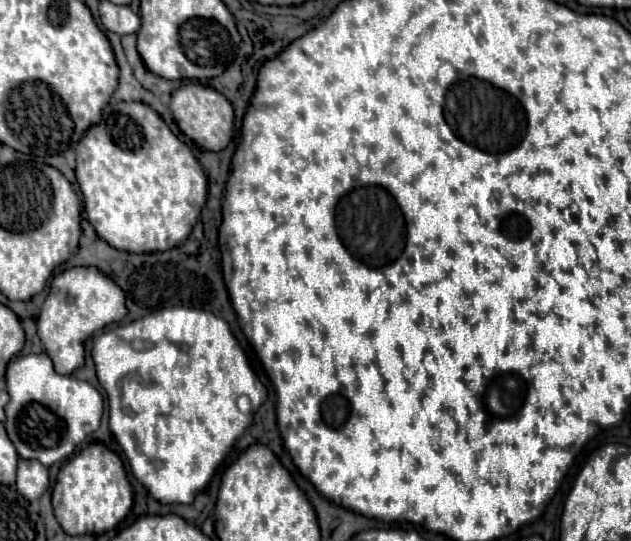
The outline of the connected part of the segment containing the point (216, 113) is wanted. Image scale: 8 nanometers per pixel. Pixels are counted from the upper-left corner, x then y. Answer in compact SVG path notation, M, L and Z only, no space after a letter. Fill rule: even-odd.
M186 83L172 93L170 109L172 109L174 119L176 119L178 127L182 129L182 133L186 137L190 137L192 141L196 141L202 149L220 151L230 143L232 131L234 131L234 107L214 87L208 87L202 83Z

